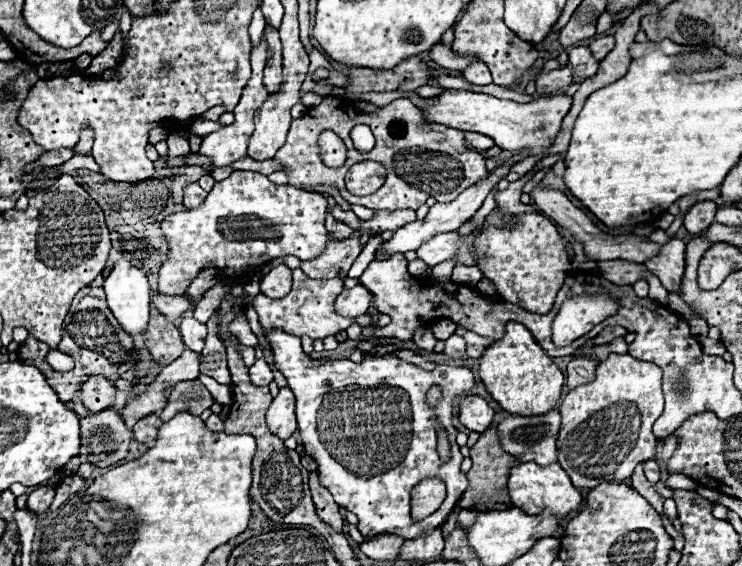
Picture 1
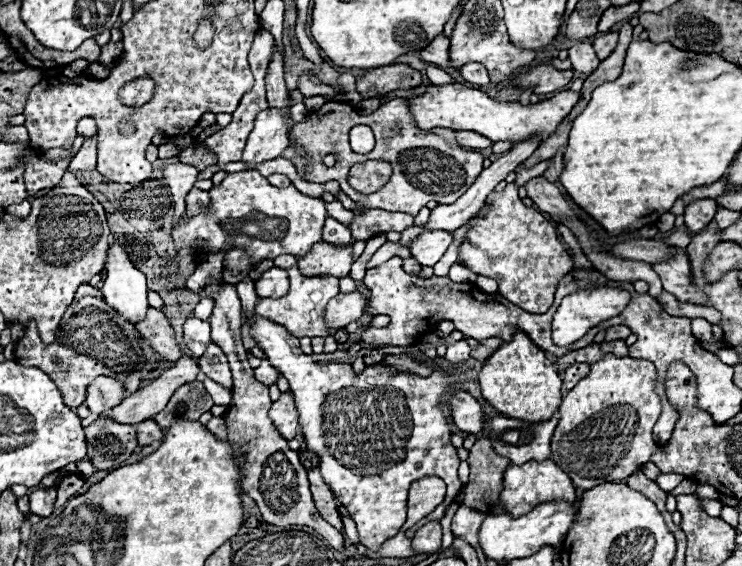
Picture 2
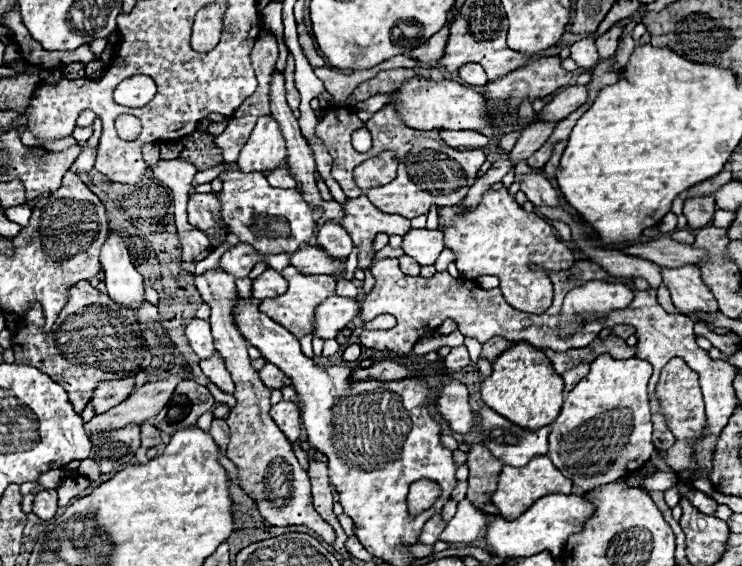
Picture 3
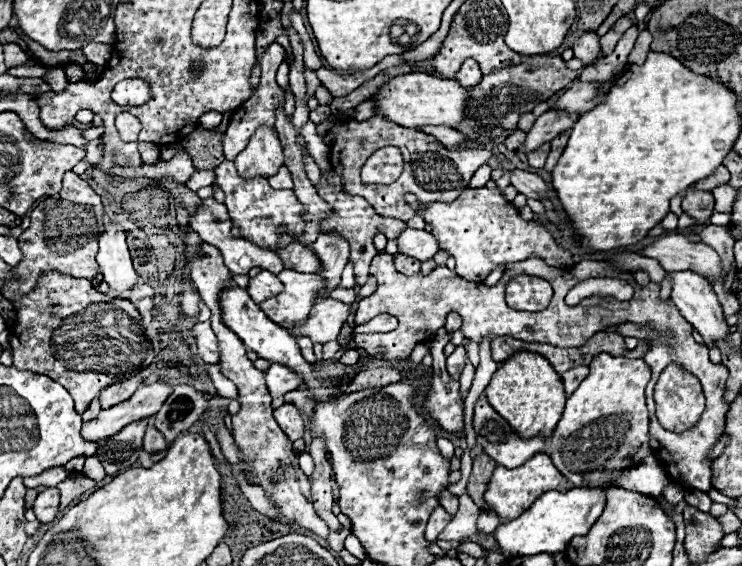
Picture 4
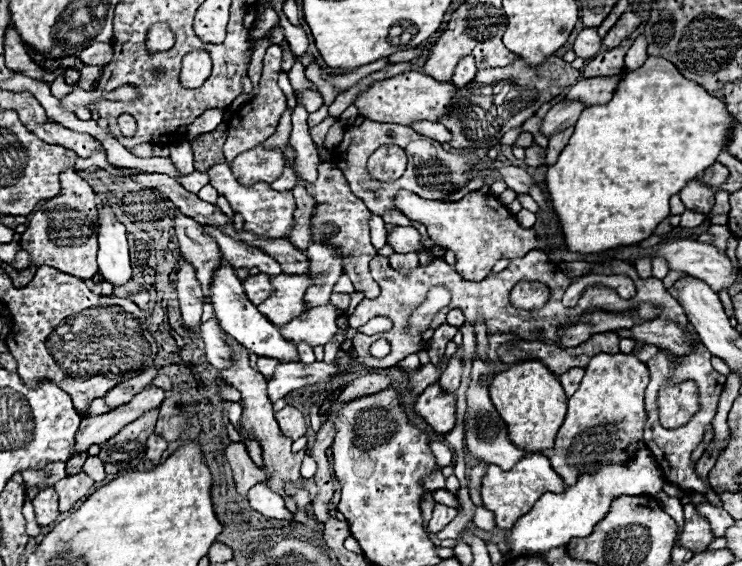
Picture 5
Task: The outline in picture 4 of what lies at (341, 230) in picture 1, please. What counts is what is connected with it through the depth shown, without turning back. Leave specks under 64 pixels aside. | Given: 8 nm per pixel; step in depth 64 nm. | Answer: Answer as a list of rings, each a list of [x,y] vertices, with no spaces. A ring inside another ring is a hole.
[[[326,232],[326,234],[320,234],[316,242],[310,244],[310,250],[314,250],[314,254],[318,254],[318,258],[322,258],[320,276],[326,278],[326,288],[318,294],[318,300],[326,300],[328,294],[340,284],[340,274],[348,262],[350,246],[338,234]]]

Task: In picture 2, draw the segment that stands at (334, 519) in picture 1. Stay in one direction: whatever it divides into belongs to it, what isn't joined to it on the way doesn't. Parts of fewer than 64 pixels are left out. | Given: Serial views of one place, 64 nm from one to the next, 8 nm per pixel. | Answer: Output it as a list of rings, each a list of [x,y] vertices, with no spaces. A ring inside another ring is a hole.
[[[320,468],[308,470],[308,478],[310,478],[310,490],[312,490],[312,496],[314,496],[314,504],[316,504],[318,512],[320,512],[320,516],[326,522],[330,522],[332,526],[343,532],[343,523],[340,520],[340,514],[336,512],[336,504],[334,504],[334,494],[324,484]]]

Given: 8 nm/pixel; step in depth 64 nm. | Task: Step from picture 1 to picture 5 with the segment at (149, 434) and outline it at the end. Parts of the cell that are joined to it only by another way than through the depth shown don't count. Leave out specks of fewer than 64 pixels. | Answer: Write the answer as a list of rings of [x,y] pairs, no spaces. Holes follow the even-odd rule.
[[[152,434],[152,436],[148,438],[148,442],[146,442],[146,458],[148,458],[154,466],[160,464],[160,458],[162,458],[162,452],[166,450],[166,446],[168,446],[168,442],[166,442],[162,436]]]

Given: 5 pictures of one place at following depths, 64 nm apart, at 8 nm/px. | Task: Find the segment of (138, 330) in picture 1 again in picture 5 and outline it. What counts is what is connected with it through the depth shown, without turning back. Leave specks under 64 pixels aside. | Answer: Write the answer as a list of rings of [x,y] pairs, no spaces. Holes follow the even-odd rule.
[[[104,202],[98,204],[98,266],[104,280],[112,284],[124,284],[132,278],[126,228],[114,216],[112,208]]]

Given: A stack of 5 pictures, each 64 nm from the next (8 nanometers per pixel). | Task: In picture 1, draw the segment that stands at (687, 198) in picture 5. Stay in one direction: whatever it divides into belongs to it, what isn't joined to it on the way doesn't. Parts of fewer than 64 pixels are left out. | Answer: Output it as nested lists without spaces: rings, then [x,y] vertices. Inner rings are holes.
[[[698,202],[684,216],[684,228],[690,234],[702,234],[714,222],[714,214],[718,210],[716,202]]]

